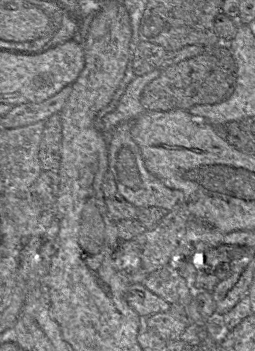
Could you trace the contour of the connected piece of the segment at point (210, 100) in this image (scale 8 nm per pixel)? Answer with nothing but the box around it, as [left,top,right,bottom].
[140,43,237,111]

